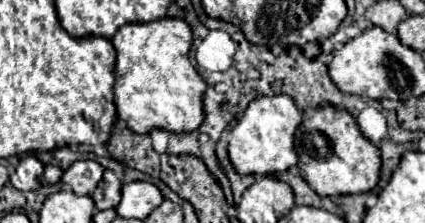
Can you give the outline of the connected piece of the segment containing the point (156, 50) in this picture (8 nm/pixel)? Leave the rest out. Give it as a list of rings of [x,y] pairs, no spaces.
[[[157,19],[151,23],[127,23],[111,39],[117,49],[115,105],[117,115],[135,133],[165,129],[191,133],[203,119],[203,93],[207,83],[189,61],[193,43],[191,27],[183,19]]]

